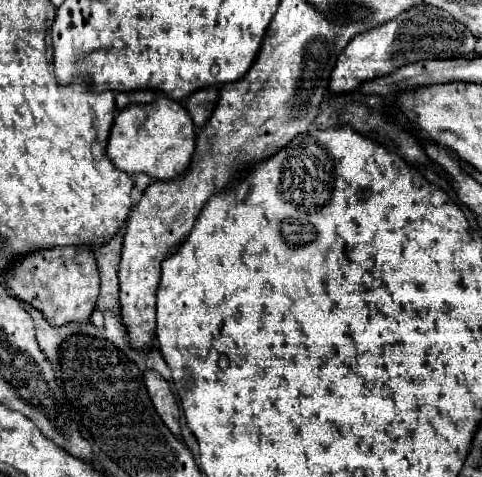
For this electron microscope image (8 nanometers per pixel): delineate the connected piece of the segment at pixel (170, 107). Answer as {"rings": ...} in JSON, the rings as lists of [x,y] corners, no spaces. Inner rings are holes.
{"rings":[[[159,96],[151,104],[129,104],[115,116],[107,142],[107,158],[127,174],[143,172],[153,180],[175,178],[189,166],[195,148],[195,134],[197,128],[181,102]]]}

